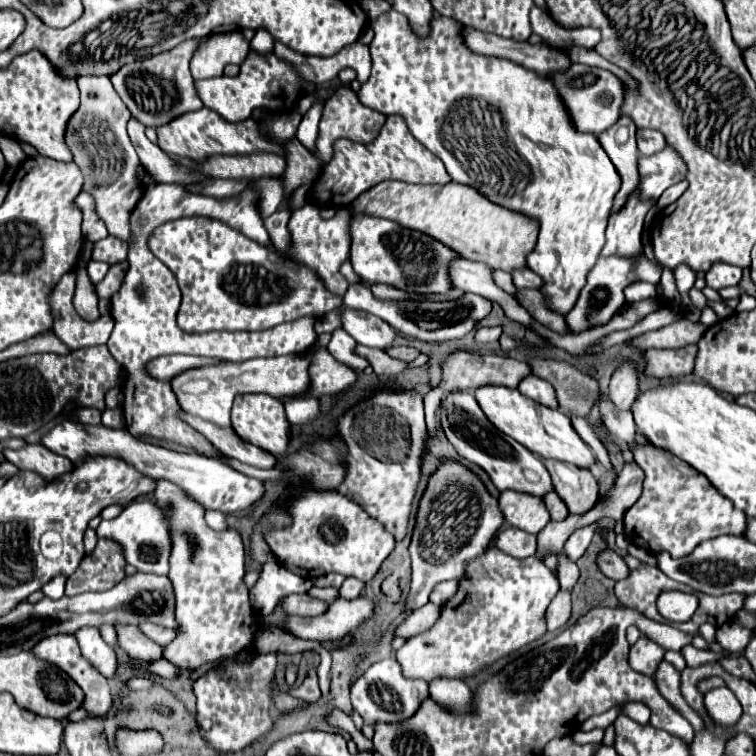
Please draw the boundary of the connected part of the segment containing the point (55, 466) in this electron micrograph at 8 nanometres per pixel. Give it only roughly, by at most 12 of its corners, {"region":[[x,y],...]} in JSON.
{"region":[[41,444],[3,450],[3,456],[43,478],[59,478],[75,466]]}

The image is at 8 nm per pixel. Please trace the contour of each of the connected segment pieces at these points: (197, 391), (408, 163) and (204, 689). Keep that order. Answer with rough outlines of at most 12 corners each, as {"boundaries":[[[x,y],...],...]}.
{"boundaries":[[[309,354],[187,370],[171,380],[187,414],[231,428],[235,394],[307,394]],[[401,116],[375,140],[334,143],[309,192],[347,208],[383,180],[451,182]],[[275,654],[203,674],[197,726],[217,752],[273,728]]]}

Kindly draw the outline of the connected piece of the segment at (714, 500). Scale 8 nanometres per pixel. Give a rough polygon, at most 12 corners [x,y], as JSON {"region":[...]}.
{"region":[[603,394],[607,428],[645,470],[625,512],[631,544],[673,558],[745,514],[669,450],[636,442],[632,412]]}

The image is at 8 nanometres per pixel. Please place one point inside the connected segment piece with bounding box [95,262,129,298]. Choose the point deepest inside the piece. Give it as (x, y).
(110, 284)

